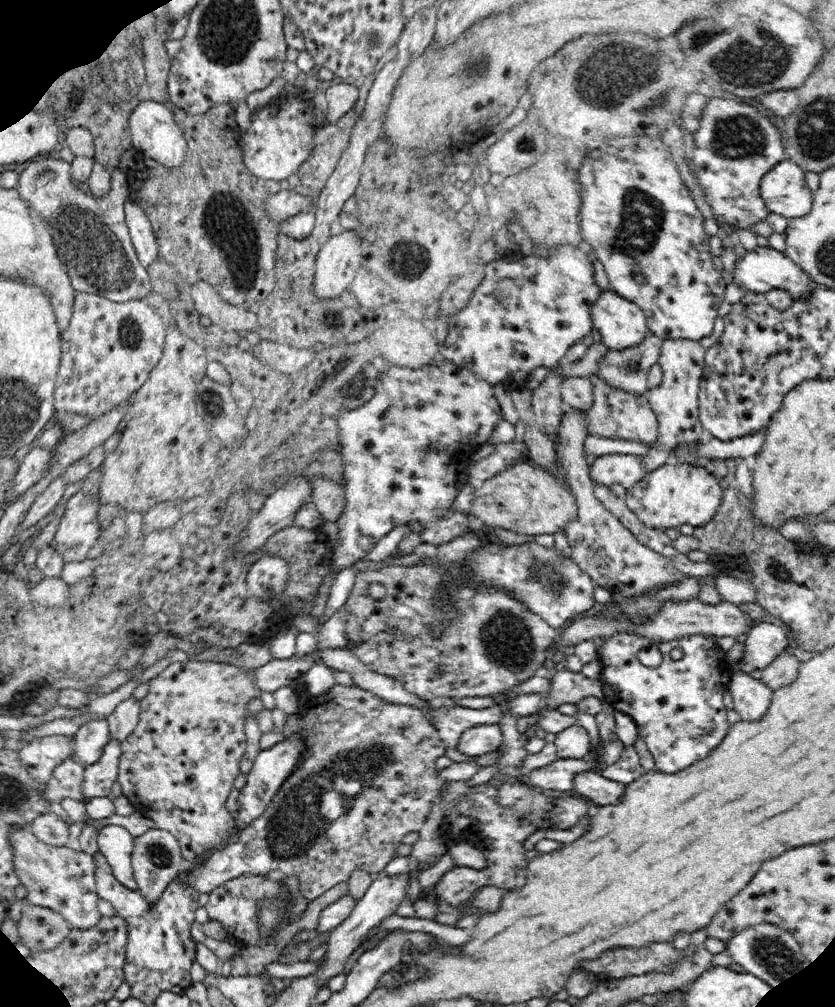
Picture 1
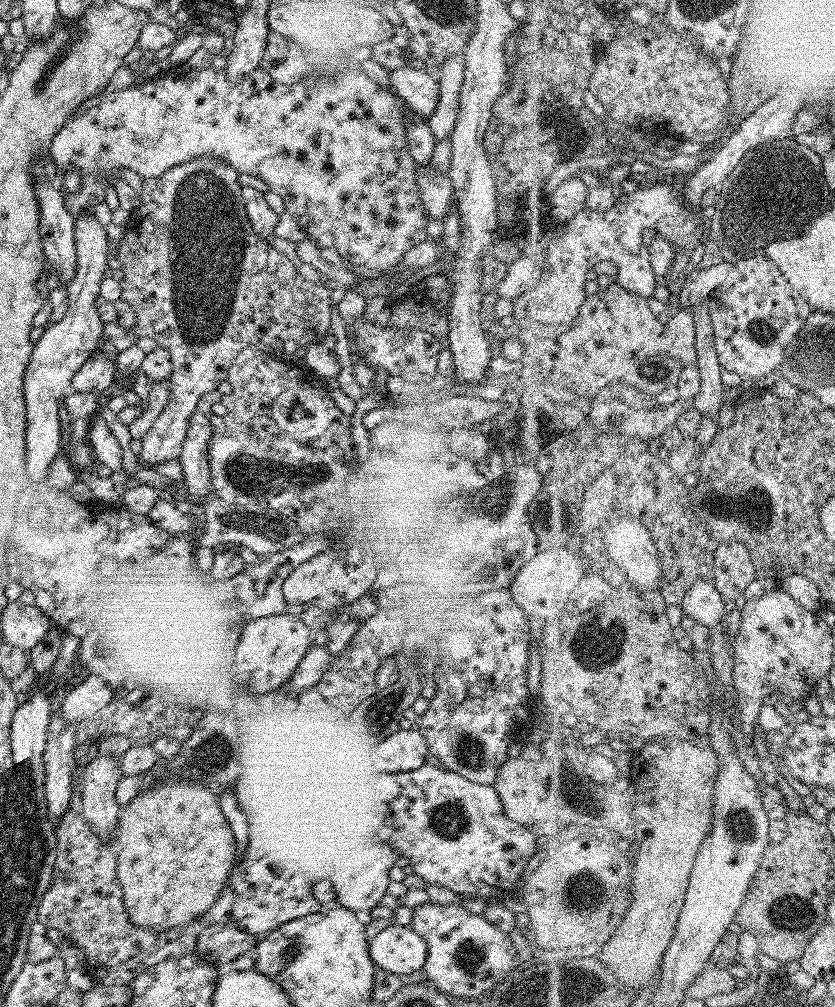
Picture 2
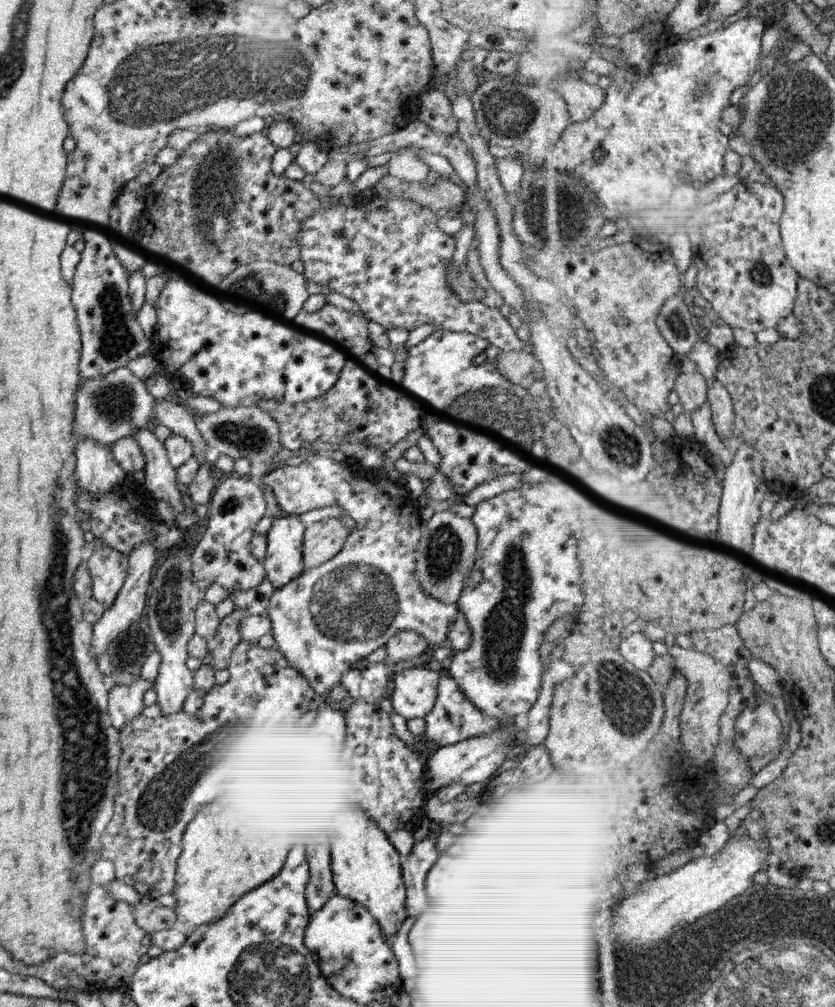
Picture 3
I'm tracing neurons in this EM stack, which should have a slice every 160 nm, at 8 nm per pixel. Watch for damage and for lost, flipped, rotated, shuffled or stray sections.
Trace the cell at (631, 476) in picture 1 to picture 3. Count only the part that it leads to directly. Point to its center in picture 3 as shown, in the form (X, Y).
(169, 768)

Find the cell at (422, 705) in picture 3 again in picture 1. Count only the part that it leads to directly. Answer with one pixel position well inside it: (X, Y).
(619, 322)

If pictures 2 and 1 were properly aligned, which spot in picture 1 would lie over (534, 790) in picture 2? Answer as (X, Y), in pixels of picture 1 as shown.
(551, 194)

